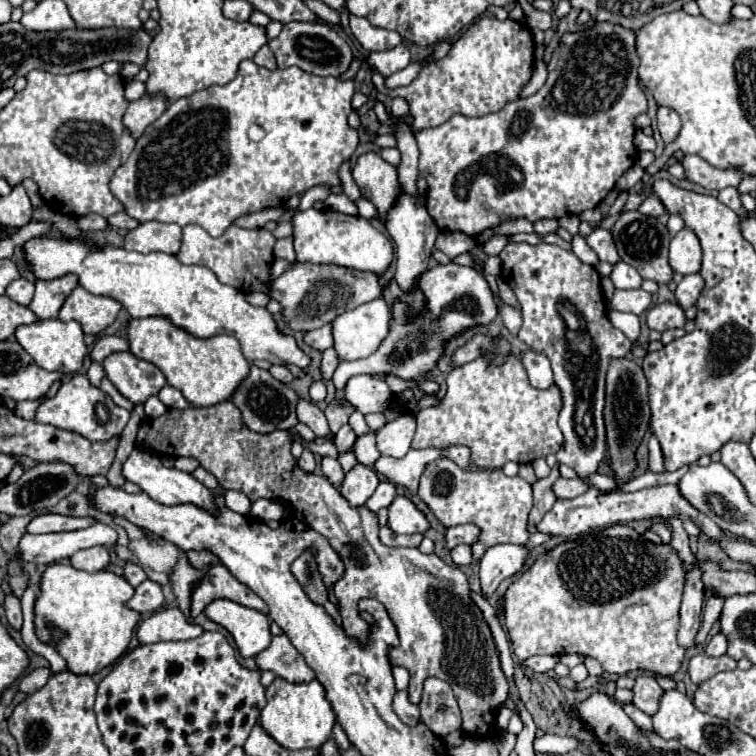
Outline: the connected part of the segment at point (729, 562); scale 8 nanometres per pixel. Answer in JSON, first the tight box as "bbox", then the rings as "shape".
{"bbox":[697,541,755,573],"shape":[[[699,541],[697,543],[697,559],[699,561],[713,561],[717,563],[723,571],[735,571],[735,569],[745,569],[751,573],[755,573],[755,569],[752,565],[747,563],[737,563],[733,559],[729,559],[729,555],[725,555],[725,551],[717,545],[717,543],[711,543],[711,541]]]}

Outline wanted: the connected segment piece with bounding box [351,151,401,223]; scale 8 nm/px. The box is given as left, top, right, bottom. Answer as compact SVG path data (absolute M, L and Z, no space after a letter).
M369 151L357 159L351 173L361 189L361 195L377 207L379 219L385 223L385 211L389 211L389 207L397 203L397 195L401 195L397 167L383 161L379 153Z

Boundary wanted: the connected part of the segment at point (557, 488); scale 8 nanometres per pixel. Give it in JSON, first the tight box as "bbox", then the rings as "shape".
{"bbox":[553,477,589,499],"shape":[[[559,477],[555,481],[555,485],[553,485],[553,493],[559,499],[573,499],[577,495],[583,495],[587,489],[589,489],[589,485],[583,479],[579,479],[579,477],[575,477],[575,479],[563,479],[563,477]]]}

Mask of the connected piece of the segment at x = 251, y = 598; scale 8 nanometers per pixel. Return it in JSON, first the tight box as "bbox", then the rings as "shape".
{"bbox":[191,565,267,617],"shape":[[[213,565],[203,575],[203,579],[193,587],[191,591],[191,617],[199,617],[201,611],[215,599],[231,599],[235,603],[241,603],[245,607],[257,609],[261,613],[267,613],[265,601],[255,595],[245,583],[235,579],[225,565]]]}

